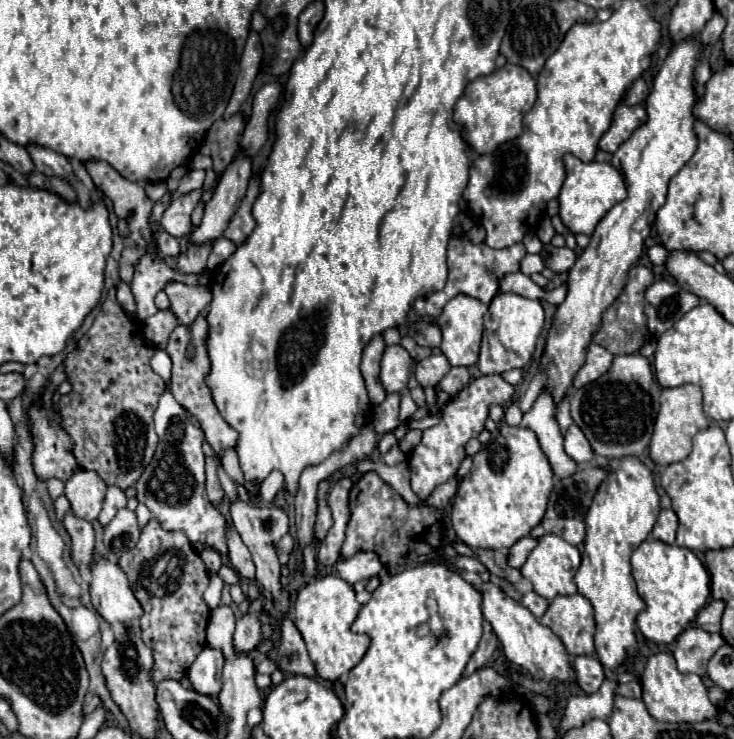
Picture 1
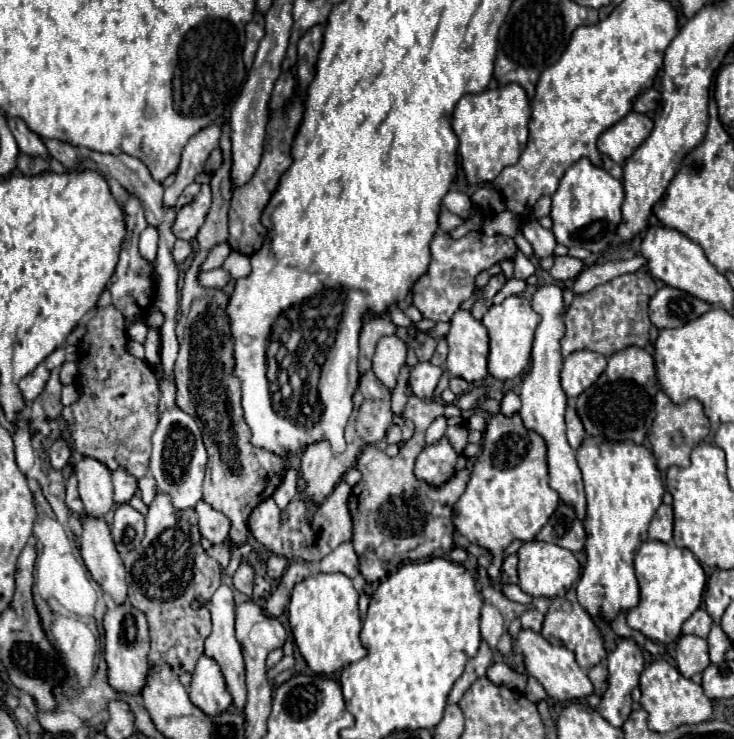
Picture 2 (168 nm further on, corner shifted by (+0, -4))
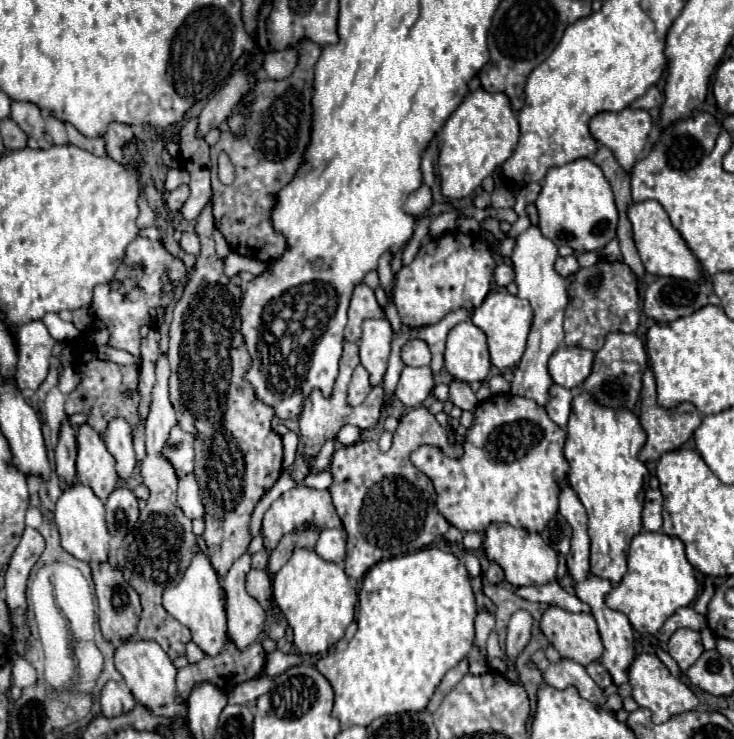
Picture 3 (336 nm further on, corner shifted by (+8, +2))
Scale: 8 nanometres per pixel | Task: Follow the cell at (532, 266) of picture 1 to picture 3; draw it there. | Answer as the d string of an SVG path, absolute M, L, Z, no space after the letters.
M498 265L494 271L494 277L500 287L506 287L514 279L514 269L510 265Z

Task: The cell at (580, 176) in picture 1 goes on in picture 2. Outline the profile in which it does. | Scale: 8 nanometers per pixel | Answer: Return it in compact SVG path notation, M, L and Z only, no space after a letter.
M590 159L576 161L564 173L556 193L552 195L552 213L550 213L550 219L552 219L552 233L556 235L556 241L560 245L566 245L568 249L570 247L584 247L584 249L588 249L592 253L604 251L616 239L616 229L618 229L618 225L622 221L622 213L620 213L622 201L624 201L624 187L622 187L622 183L618 179L614 179L602 167L592 165Z

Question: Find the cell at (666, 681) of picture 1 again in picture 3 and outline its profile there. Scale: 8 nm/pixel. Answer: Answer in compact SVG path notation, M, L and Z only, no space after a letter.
M640 653L632 667L630 667L630 685L632 685L632 697L640 707L646 707L652 711L652 721L654 723L664 723L668 721L672 715L678 713L686 713L698 707L698 697L694 695L694 691L682 683L678 677L674 677L672 673L668 673L666 665L654 655L654 653Z

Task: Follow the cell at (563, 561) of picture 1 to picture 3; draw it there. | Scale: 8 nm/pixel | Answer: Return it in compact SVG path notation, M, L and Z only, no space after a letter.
M490 525L484 531L486 537L486 555L494 559L506 573L506 581L512 587L522 587L522 585L544 585L556 581L556 567L558 567L558 553L542 541L538 533L524 533L518 527L512 525Z

